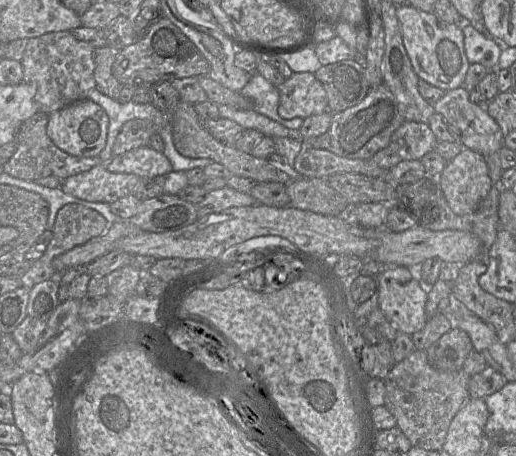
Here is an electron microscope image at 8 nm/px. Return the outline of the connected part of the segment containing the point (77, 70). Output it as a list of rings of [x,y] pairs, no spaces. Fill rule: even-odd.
[[[71,31],[51,32],[28,39],[20,62],[23,67],[23,81],[28,84],[36,84],[35,100],[38,105],[38,111],[50,114],[78,100],[88,98],[89,92],[96,88],[94,51],[94,47],[87,42],[78,40]]]

